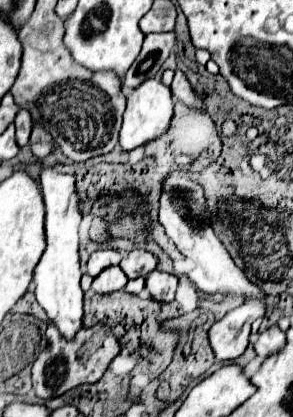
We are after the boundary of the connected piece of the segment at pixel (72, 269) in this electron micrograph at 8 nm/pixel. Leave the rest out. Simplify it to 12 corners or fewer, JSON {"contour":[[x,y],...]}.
{"contour":[[40,172],[46,250],[34,292],[60,336],[84,328],[74,176]]}

